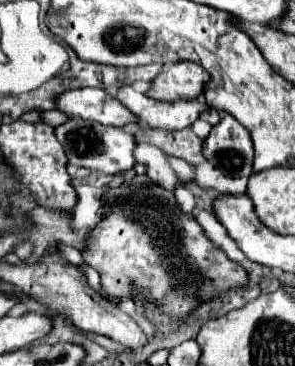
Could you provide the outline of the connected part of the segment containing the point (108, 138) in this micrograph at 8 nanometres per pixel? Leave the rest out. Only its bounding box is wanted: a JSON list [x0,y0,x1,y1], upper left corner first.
[54,118,134,174]

